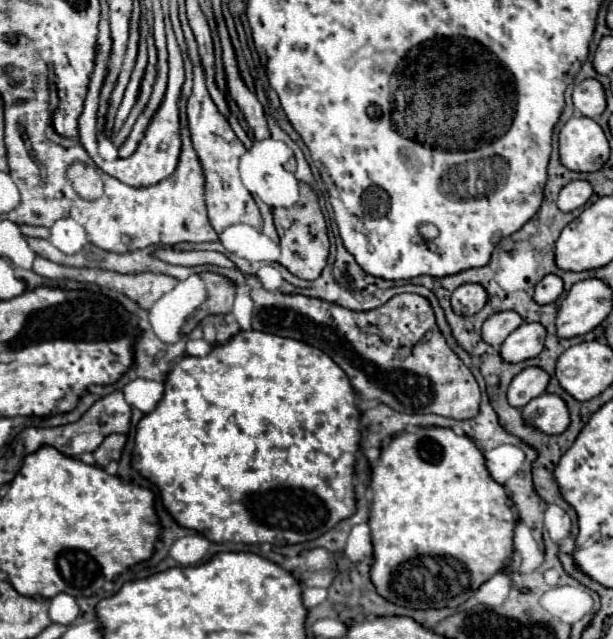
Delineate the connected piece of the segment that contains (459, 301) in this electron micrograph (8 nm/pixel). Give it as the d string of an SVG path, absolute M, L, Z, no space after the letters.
M464 284L452 294L452 308L456 314L474 316L488 302L488 292L482 284Z

